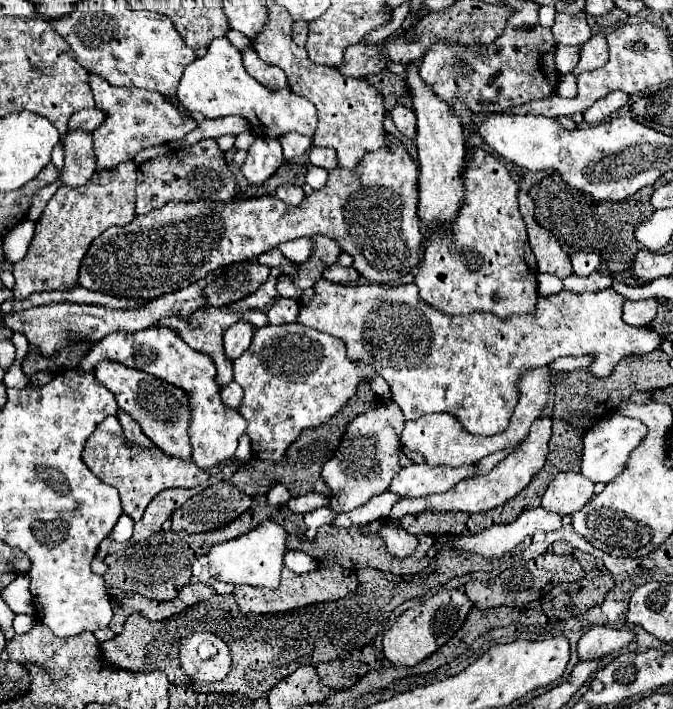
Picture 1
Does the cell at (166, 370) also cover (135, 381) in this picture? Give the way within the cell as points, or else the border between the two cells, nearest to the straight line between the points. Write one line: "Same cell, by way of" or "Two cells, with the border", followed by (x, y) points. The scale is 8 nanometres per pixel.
Two cells, with the border (101, 363), (104, 361), (118, 362), (120, 365), (152, 374), (169, 384), (174, 384), (186, 390), (190, 402)

